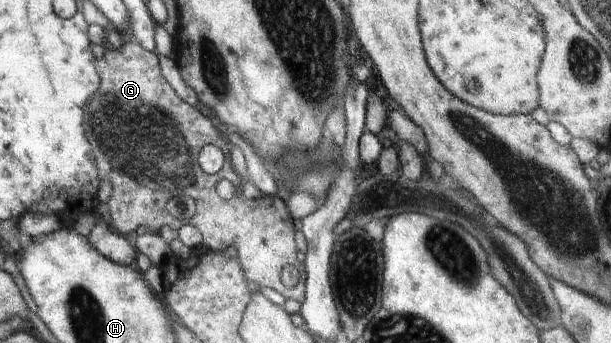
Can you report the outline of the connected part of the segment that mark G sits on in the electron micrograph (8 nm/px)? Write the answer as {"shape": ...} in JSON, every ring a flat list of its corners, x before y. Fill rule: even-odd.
{"shape":[[131,37,126,39,118,50,106,50,104,58,96,62,96,70,101,78,100,90,94,94,94,98,90,98,90,106,86,106,86,130,90,130,90,142,94,142,93,157,99,178,109,180,112,184,111,198,103,207,111,228,127,237,135,235,138,226,157,231,160,231,162,226,170,226,178,230,185,222,174,220,166,209,166,203,172,197,190,196,196,203,196,212,189,222,200,231,204,247,223,251,228,246,235,246,237,260,251,288,269,288,286,299,294,298,302,304,305,297,305,268,296,257,299,250,294,241,296,230,293,216,289,213,286,202,280,197,267,195,251,201,243,196,242,190,238,190,238,194,234,193,232,198,226,200,216,193,215,186,220,180,229,180,238,188,243,184,243,178,232,165,230,154,234,144,226,138,214,120,211,119,210,122,210,116,208,120,205,111,184,102,162,76,158,57,142,48,142,45],[205,144,218,146,225,156,225,163,218,173,208,174,198,164,198,154],[284,266,294,266,301,276,292,288,286,287,280,281,280,270]]}

